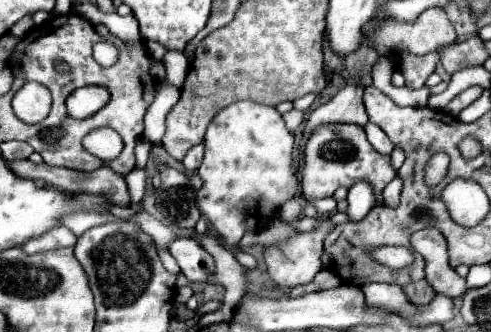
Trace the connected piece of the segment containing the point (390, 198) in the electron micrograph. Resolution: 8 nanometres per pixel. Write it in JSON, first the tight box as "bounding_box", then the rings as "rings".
{"bounding_box":[384,175,402,207],"rings":[[[396,175],[390,185],[384,189],[384,205],[396,207],[400,203],[400,189],[402,189],[402,179]]]}

